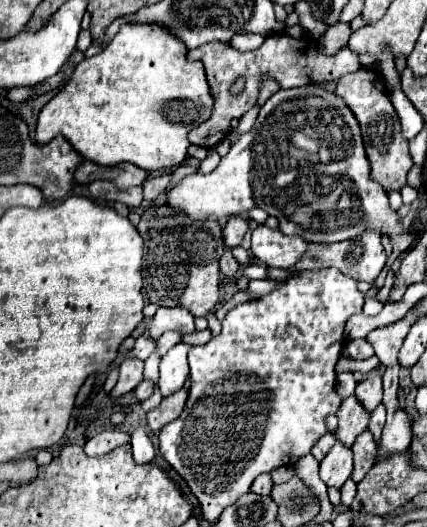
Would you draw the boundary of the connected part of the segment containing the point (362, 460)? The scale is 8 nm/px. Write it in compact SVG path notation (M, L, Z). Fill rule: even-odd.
M369 429L363 431L355 439L355 443L353 443L351 449L353 449L353 455L355 455L353 457L355 459L355 467L353 467L351 479L359 483L367 475L367 471L375 465L375 459L377 459L377 443L375 443L371 431Z

